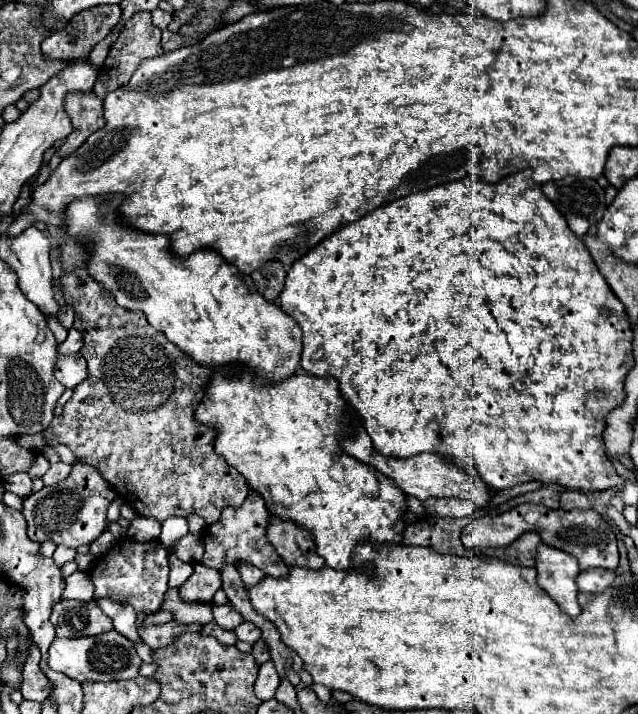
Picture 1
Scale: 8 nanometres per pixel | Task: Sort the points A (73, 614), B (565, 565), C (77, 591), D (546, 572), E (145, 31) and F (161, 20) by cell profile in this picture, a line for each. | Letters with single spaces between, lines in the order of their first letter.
A
B D
C
E
F

